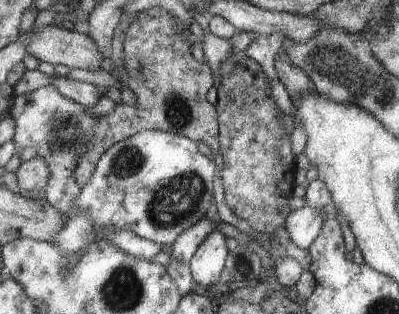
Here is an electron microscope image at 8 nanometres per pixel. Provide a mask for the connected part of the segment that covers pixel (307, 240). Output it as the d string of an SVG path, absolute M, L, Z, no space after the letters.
M306 205L290 212L284 230L290 234L294 244L308 250L316 238L322 234L326 224L326 212L320 208Z

